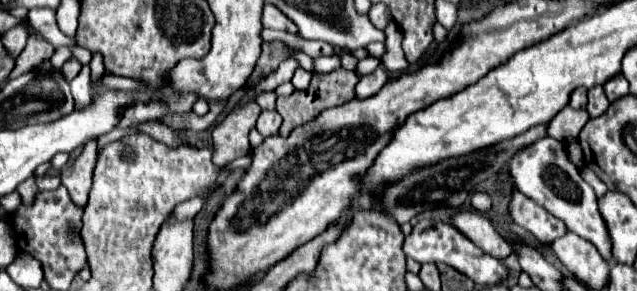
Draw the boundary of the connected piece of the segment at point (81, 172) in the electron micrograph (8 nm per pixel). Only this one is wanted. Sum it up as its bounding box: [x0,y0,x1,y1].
[61,140,97,208]

